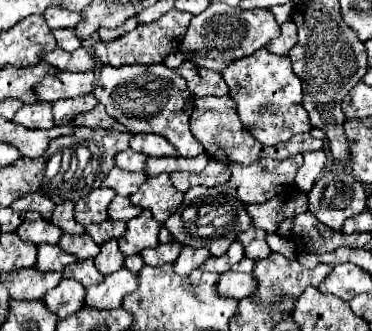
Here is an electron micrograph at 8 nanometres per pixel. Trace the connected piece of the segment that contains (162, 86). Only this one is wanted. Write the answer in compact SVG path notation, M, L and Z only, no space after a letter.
M122 65L102 67L92 95L106 107L106 113L122 123L130 133L158 133L168 139L178 155L196 157L204 147L192 137L188 119L194 109L194 97L188 93L186 81L166 65Z

